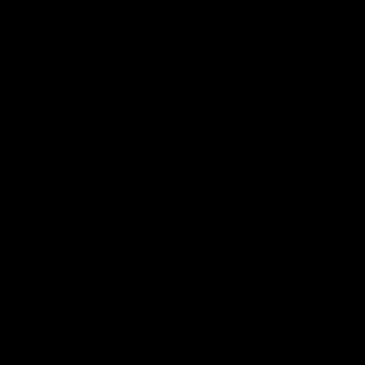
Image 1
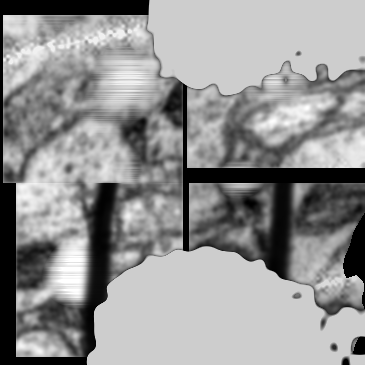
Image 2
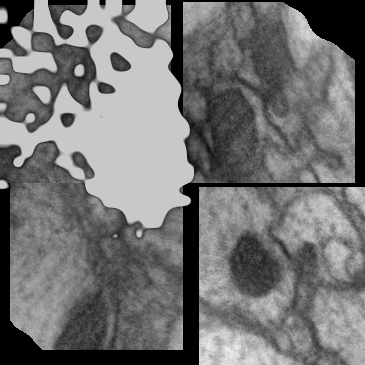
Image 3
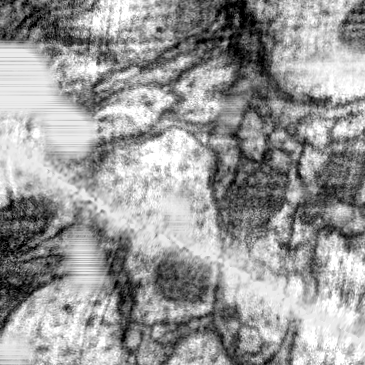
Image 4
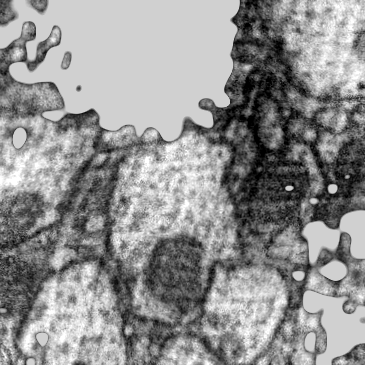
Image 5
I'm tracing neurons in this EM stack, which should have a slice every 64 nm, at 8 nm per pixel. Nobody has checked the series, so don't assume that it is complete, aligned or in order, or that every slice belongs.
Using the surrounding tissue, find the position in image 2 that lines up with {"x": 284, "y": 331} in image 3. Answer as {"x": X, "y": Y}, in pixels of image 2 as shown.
{"x": 156, "y": 165}

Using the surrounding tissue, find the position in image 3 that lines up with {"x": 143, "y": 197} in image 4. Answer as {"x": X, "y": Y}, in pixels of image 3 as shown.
{"x": 177, "y": 221}

